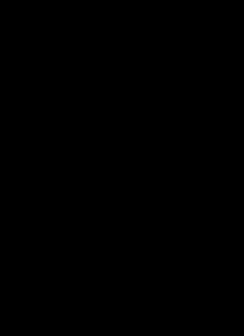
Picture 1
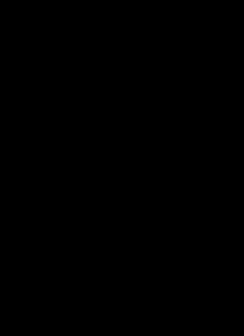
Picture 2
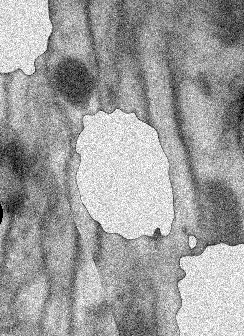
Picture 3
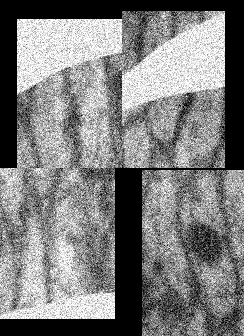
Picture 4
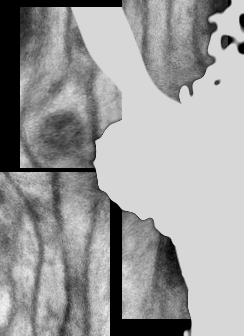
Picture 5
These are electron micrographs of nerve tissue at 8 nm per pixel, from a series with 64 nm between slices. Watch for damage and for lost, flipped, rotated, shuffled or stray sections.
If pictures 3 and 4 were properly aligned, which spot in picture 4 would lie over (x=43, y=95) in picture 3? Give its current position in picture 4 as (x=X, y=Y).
(x=177, y=256)

